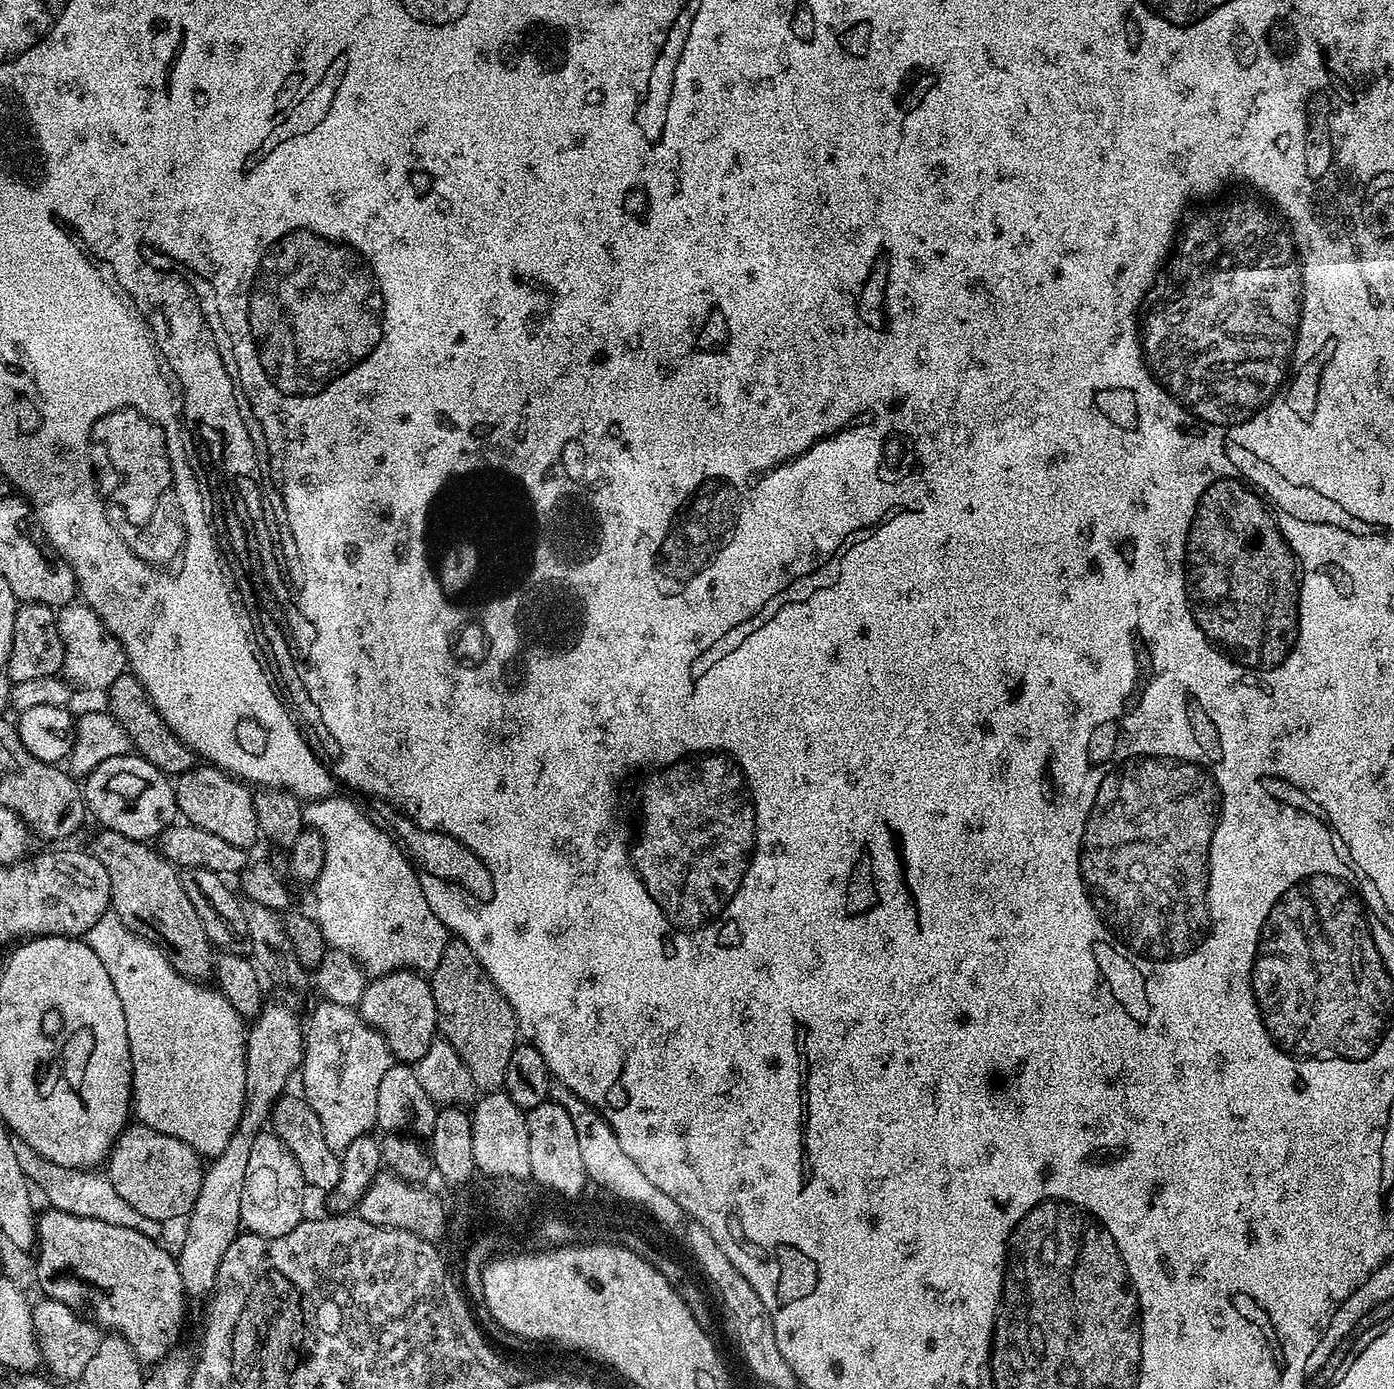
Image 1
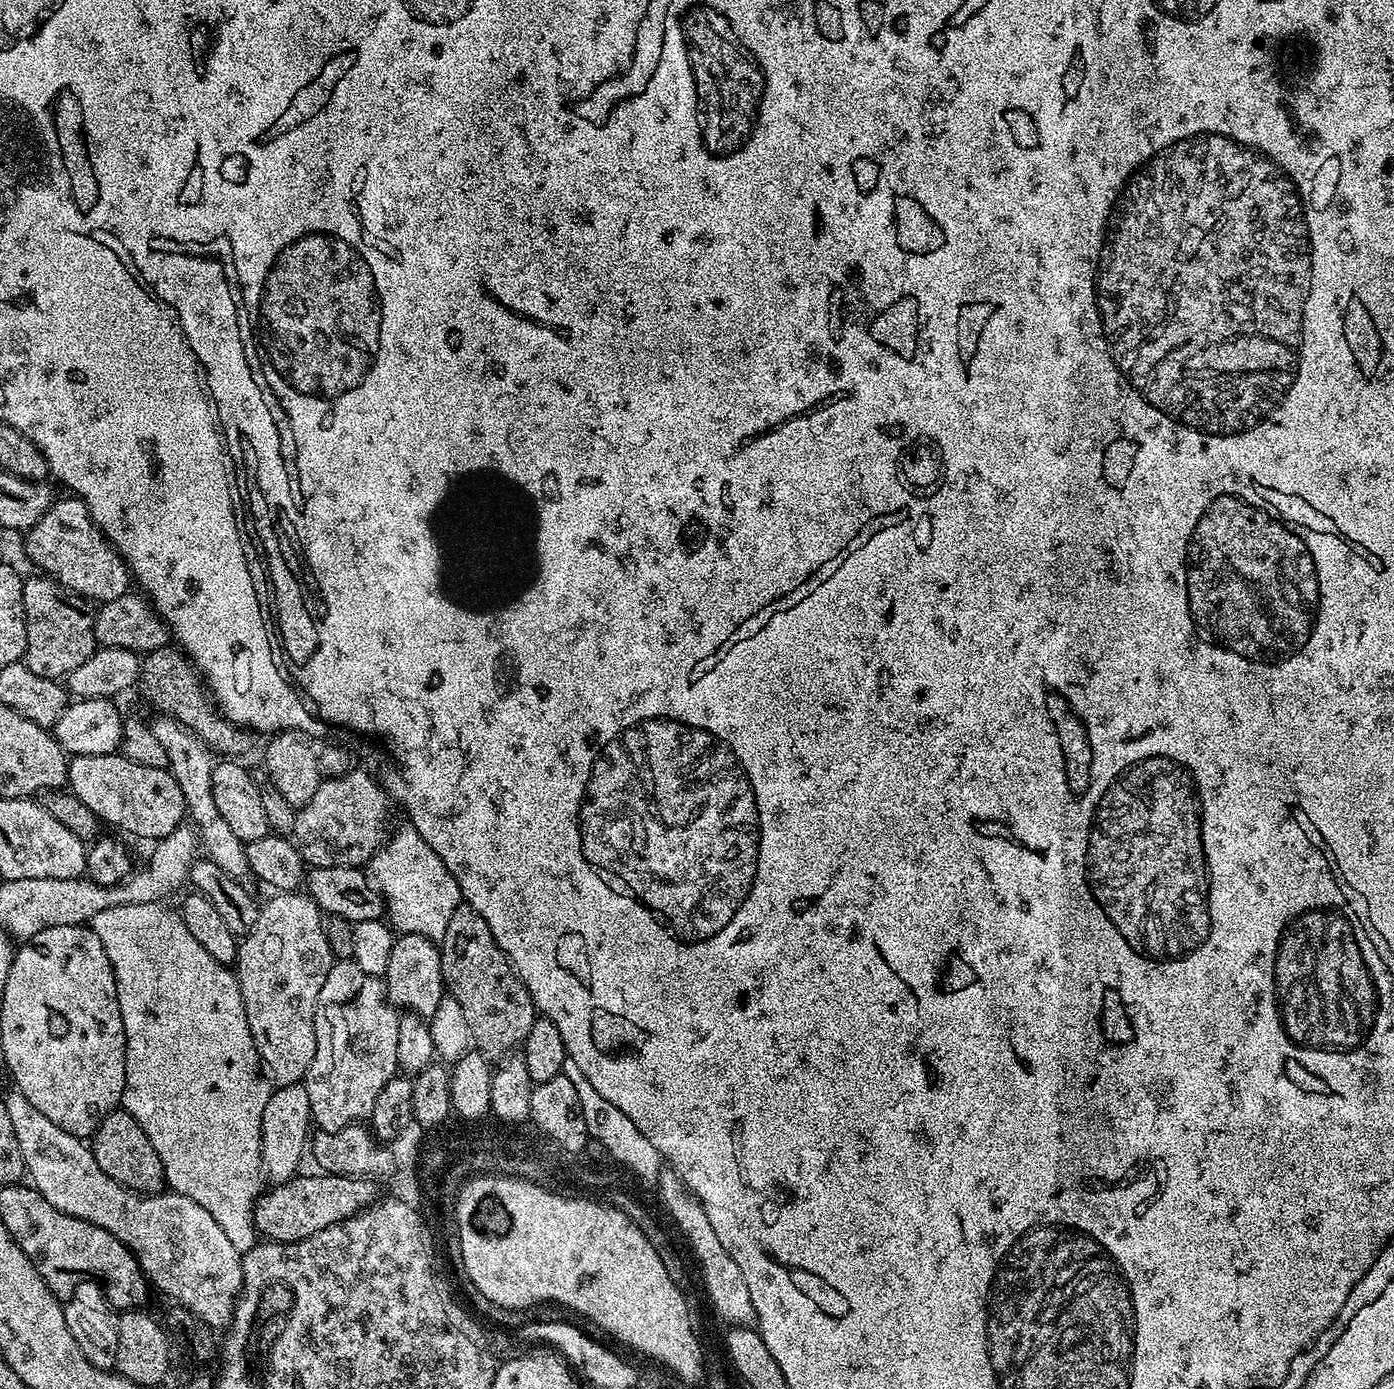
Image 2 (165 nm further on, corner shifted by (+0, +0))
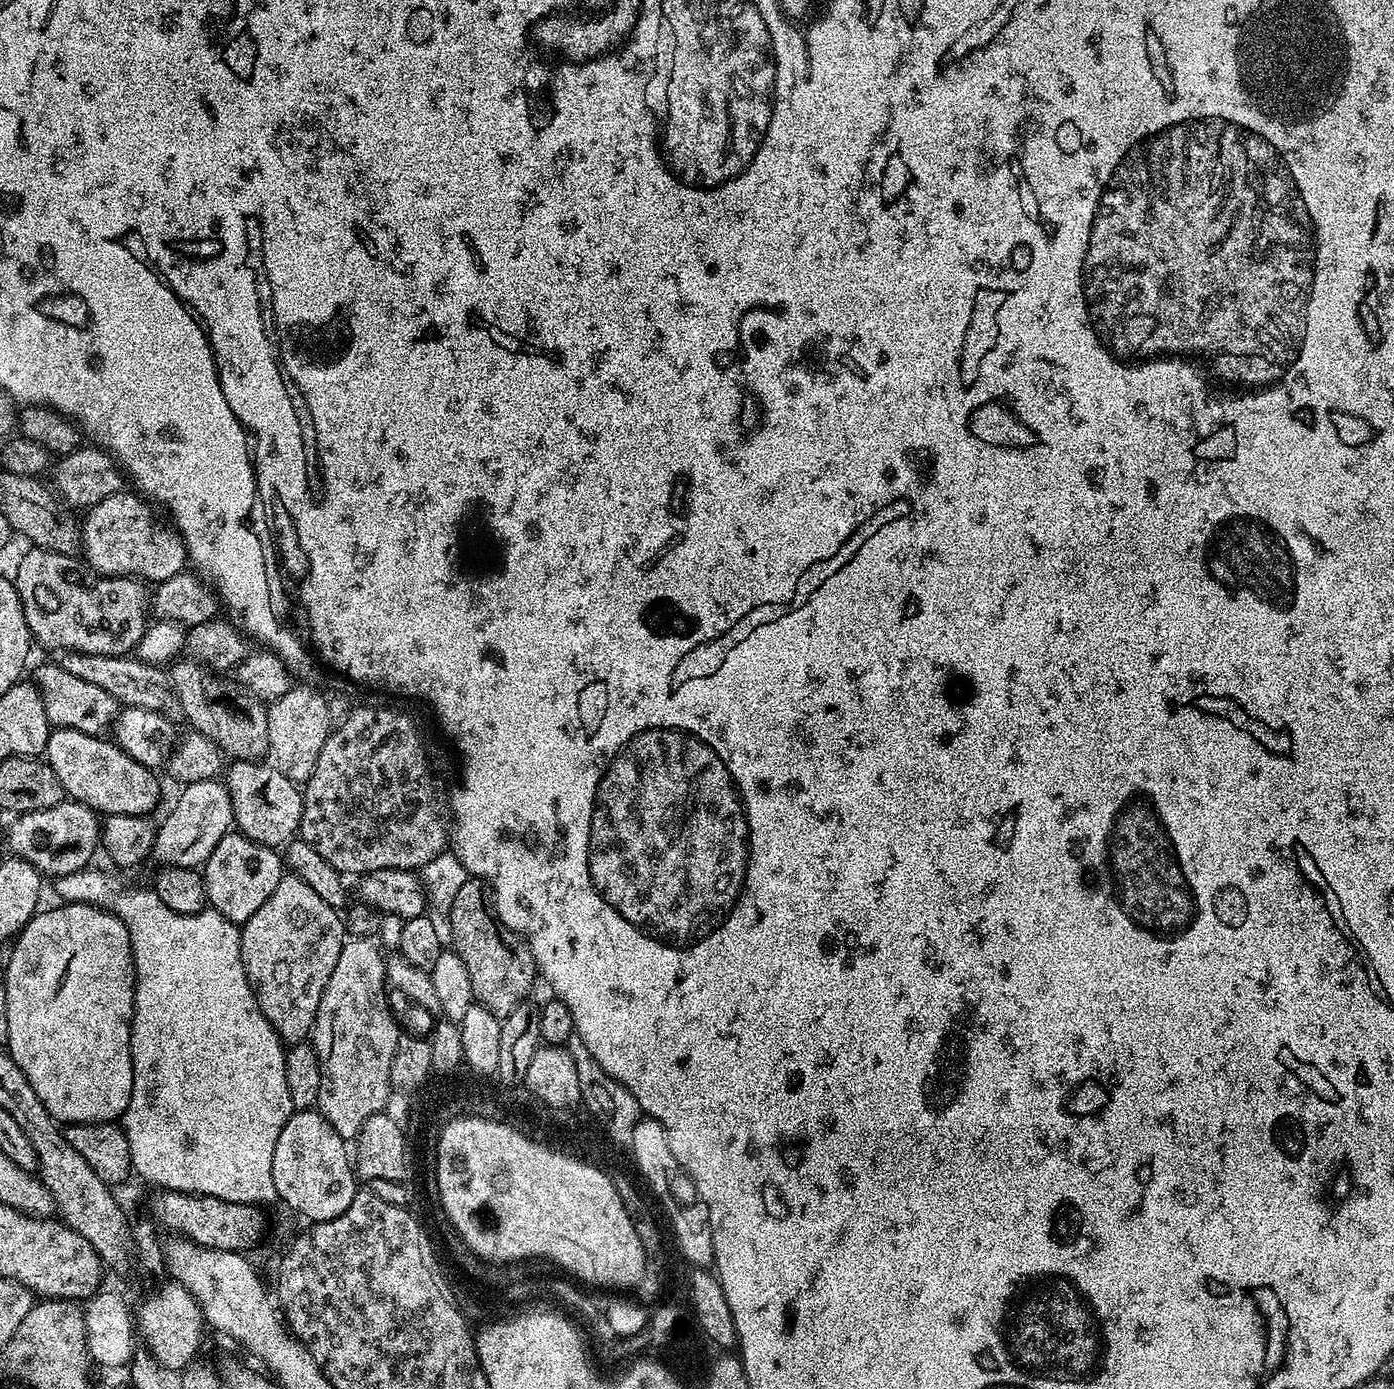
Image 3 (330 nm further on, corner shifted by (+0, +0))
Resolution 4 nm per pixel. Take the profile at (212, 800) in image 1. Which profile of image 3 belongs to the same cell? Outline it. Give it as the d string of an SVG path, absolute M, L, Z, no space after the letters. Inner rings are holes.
M233 759L226 768L226 785L233 806L235 827L246 838L279 849L299 833L304 793L297 781L286 778L271 762Z

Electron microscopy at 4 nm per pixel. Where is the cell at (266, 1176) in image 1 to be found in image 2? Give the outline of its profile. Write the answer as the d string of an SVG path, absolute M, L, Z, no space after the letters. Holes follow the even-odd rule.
M303 1083L272 1088L269 1091L266 1110L262 1110L262 1124L260 1126L260 1171L263 1179L269 1185L284 1184L301 1171L300 1159L303 1156L305 1159L306 1156L306 1145L310 1140L310 1131L308 1132L308 1128L310 1129L311 1119L312 1111L308 1105L308 1095L306 1094Z

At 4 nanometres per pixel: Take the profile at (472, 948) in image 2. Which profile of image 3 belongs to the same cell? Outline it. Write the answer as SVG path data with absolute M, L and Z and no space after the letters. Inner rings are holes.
M475 878L462 882L458 895L448 908L446 919L448 919L448 928L452 931L451 951L456 952L458 958L462 958L462 962L465 963L466 974L470 974L473 997L479 1004L486 1010L490 1010L495 1016L502 1018L506 1014L510 1014L510 1010L514 1010L514 1006L525 1003L529 999L528 991L531 990L532 983L538 980L536 963L523 936L519 936L517 932L511 932L496 915L496 905L488 885L483 880Z

